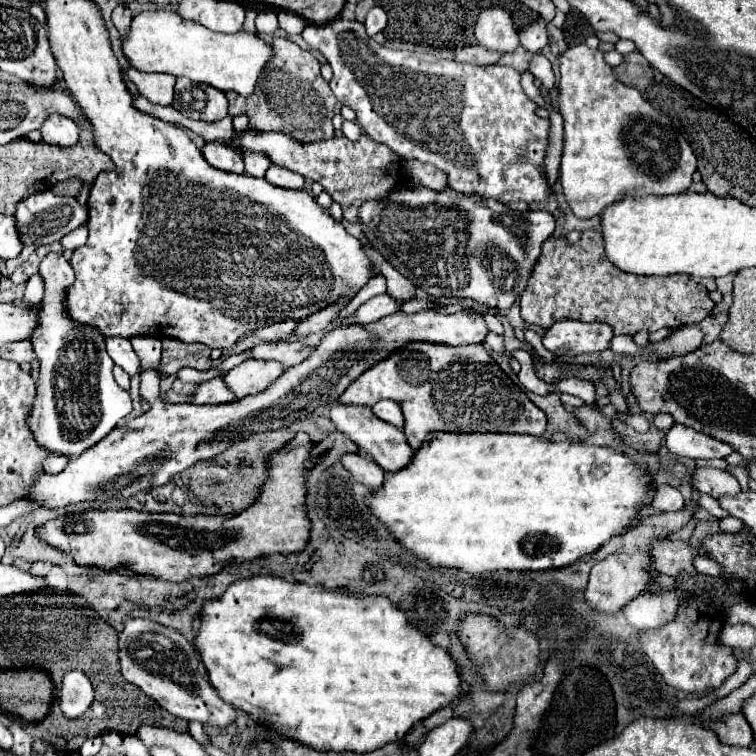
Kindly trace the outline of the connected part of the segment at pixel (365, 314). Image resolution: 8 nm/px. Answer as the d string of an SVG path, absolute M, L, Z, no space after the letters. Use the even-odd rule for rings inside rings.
M387 293L385 295L377 295L377 297L365 301L355 311L355 321L357 323L369 323L369 321L375 321L375 319L381 319L383 315L395 313L395 311L399 311L399 307Z

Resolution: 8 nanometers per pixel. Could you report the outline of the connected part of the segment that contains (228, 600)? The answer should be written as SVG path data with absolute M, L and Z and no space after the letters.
M257 575L249 579L233 581L227 591L217 599L207 599L203 603L203 609L199 613L199 629L195 633L195 649L205 663L209 683L215 687L219 697L233 705L235 709L251 715L257 721L269 723L275 731L285 733L285 737L311 747L315 751L373 751L377 747L383 747L385 743L401 741L403 735L417 723L435 713L441 707L451 707L461 693L461 677L457 673L455 661L449 657L449 653L443 647L433 645L425 635L421 635L419 629L415 629L405 613L389 603L389 599L359 599L349 597L337 591L327 591L319 585L307 585L307 583L289 583L285 579L273 577L273 575Z

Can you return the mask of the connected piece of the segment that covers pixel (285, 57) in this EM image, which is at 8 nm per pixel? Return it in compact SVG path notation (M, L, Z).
M275 39L273 43L275 57L261 73L257 89L249 97L227 91L229 115L249 115L249 127L257 131L275 131L285 133L301 143L315 143L335 137L331 119L341 111L341 103L333 97L329 83L319 73L319 61L297 43L289 39Z

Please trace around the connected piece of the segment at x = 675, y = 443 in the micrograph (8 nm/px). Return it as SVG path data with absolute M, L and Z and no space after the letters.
M675 423L667 431L665 445L673 455L689 459L723 459L733 453L727 443L717 441L705 433L697 433L695 429L689 429L687 425L679 423Z

